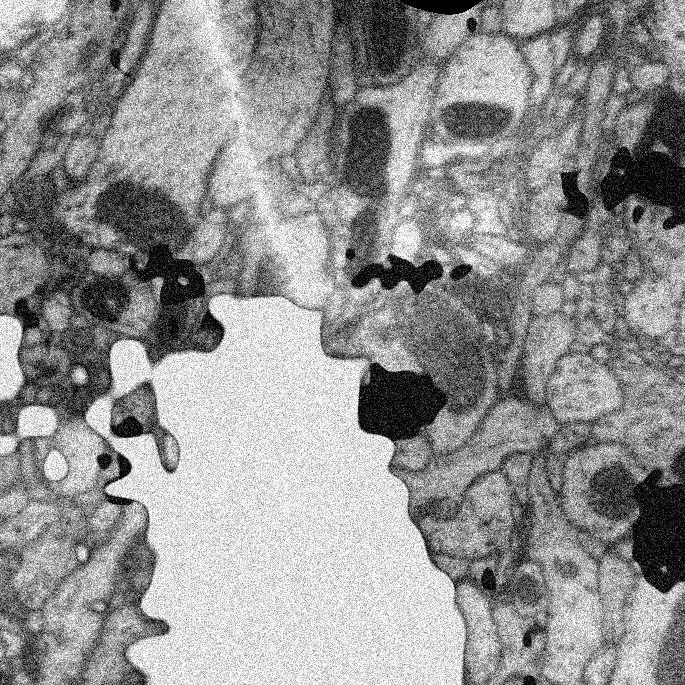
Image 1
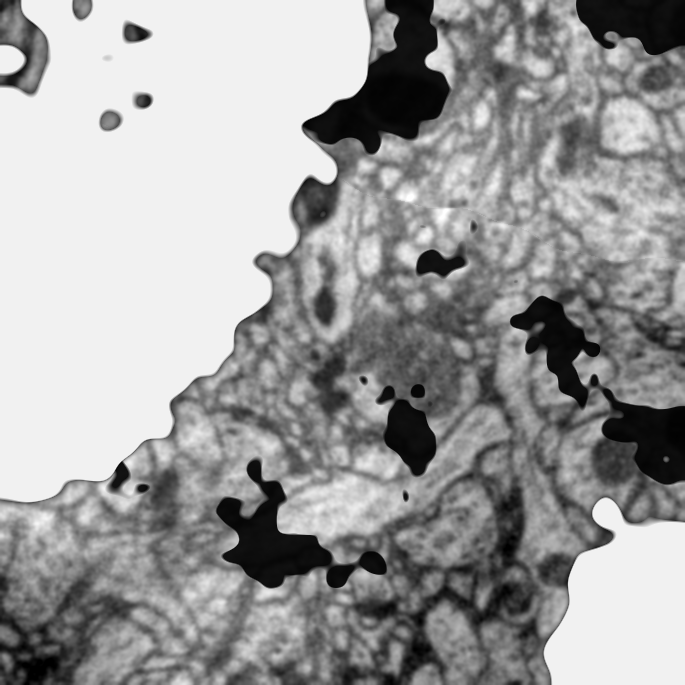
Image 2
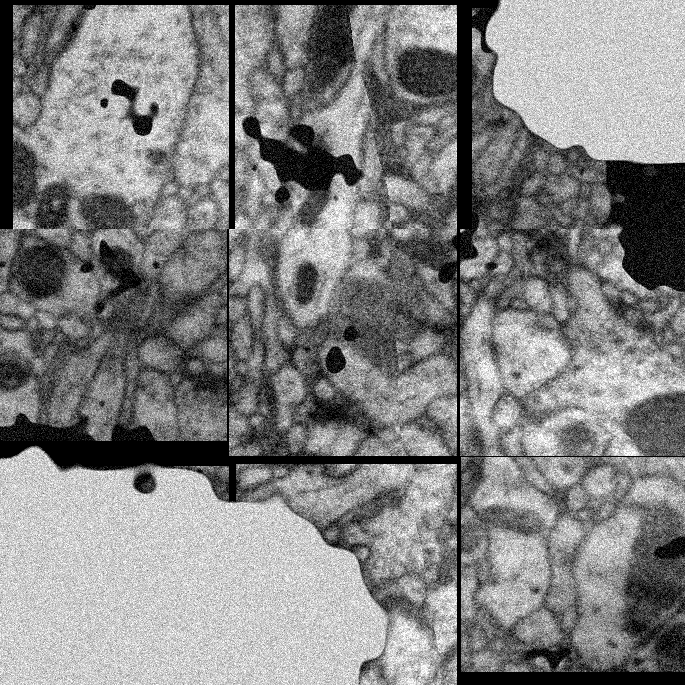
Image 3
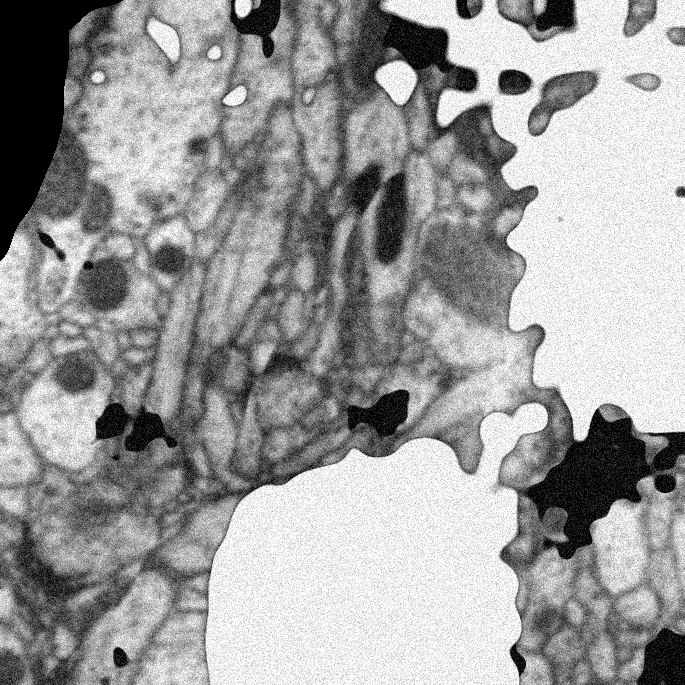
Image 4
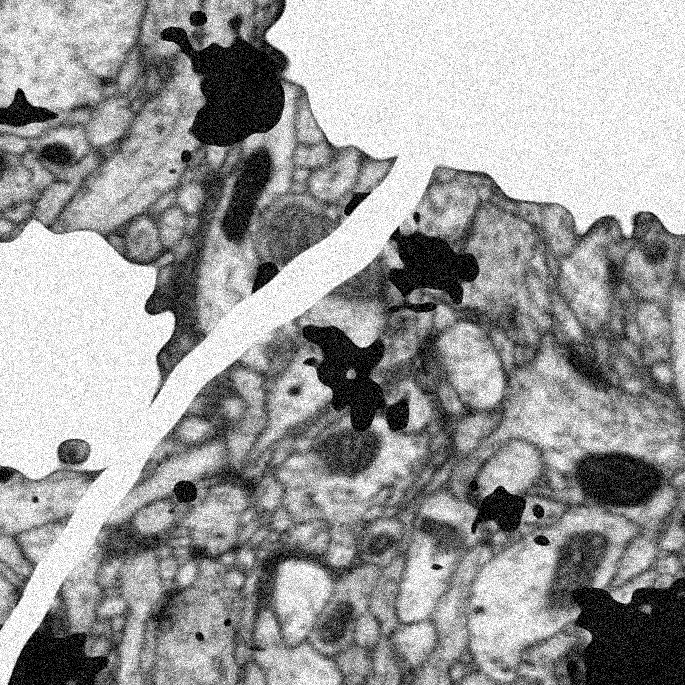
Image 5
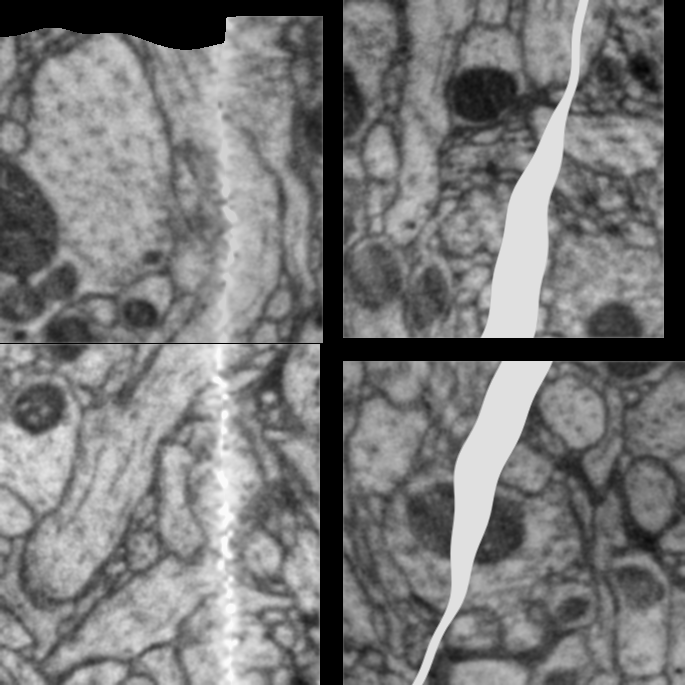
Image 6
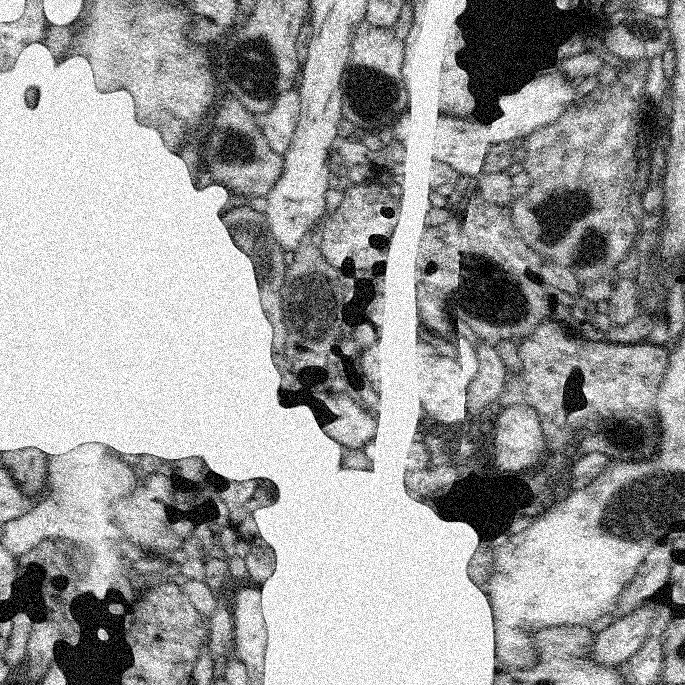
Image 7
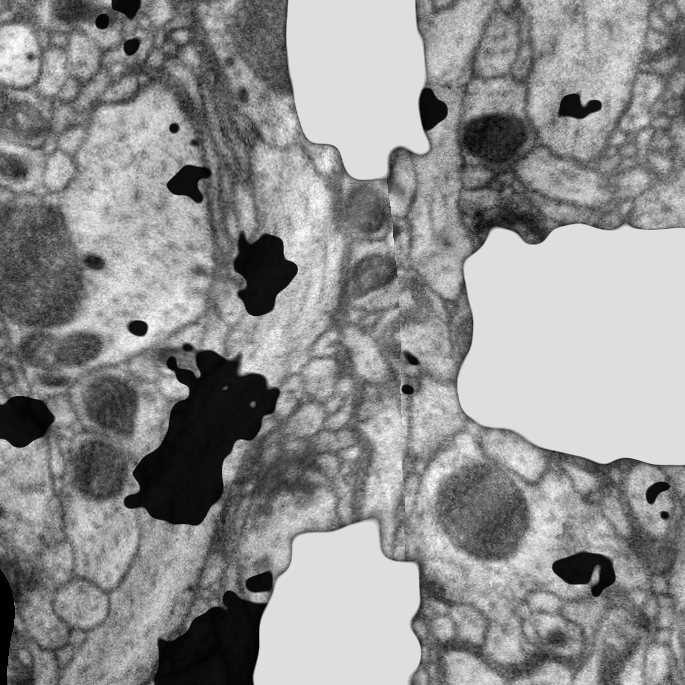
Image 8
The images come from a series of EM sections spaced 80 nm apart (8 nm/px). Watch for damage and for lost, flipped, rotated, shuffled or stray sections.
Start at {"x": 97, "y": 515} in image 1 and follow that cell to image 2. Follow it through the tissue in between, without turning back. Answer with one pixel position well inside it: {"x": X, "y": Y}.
{"x": 91, "y": 517}

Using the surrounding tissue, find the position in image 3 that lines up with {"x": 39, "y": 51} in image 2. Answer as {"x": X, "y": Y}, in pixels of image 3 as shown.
{"x": 93, "y": 25}

